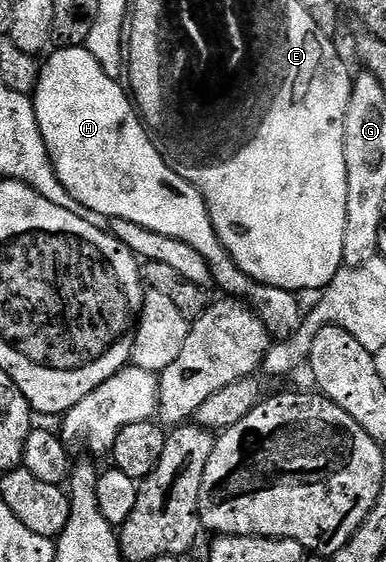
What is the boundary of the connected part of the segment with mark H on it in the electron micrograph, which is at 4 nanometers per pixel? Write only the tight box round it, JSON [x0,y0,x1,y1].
[32,46,304,340]

